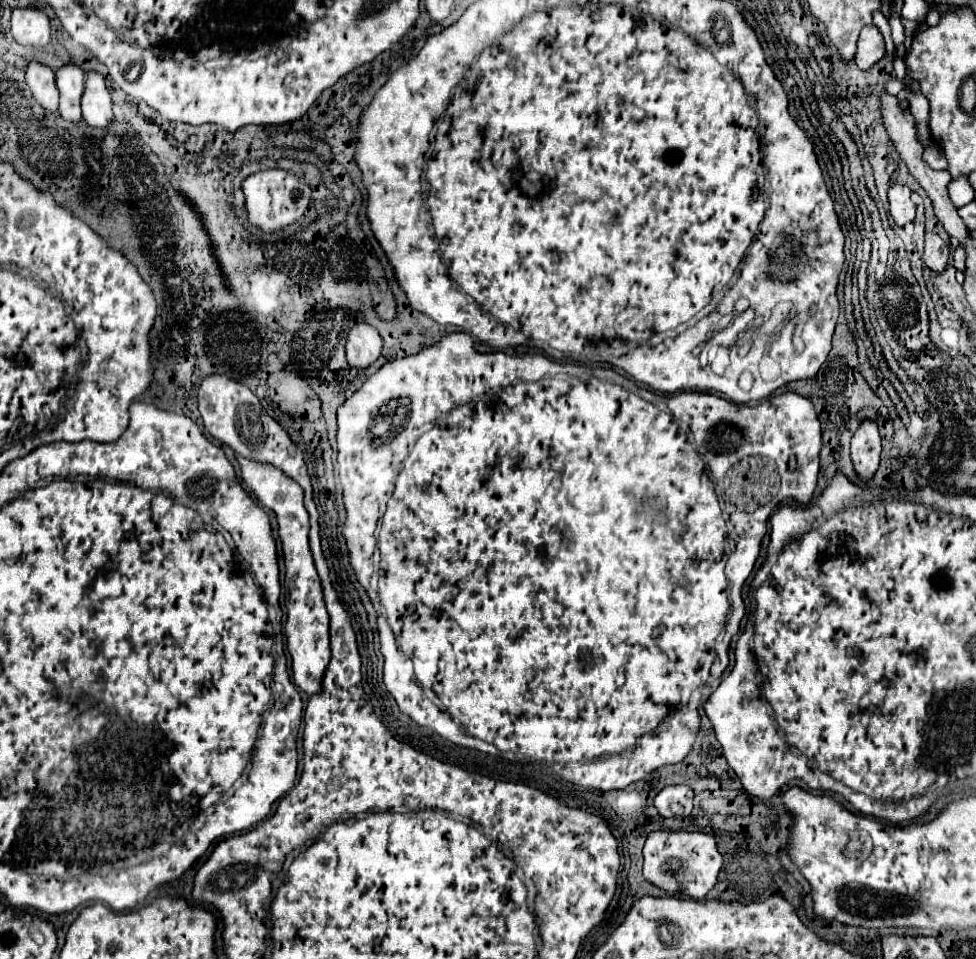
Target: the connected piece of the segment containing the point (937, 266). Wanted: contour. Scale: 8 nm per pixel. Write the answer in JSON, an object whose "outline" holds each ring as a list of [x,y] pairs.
{"outline":[[[935,233],[925,235],[925,253],[923,253],[923,263],[935,271],[941,273],[947,269],[949,263],[949,245]]]}

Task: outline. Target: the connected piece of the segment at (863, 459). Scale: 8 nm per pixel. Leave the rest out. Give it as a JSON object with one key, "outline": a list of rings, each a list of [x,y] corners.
{"outline":[[[863,421],[851,439],[851,461],[855,473],[863,483],[873,479],[879,467],[879,453],[881,453],[881,437],[877,425],[873,421]]]}

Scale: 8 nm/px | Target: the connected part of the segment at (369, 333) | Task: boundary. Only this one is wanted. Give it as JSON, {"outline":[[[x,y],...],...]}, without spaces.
{"outline":[[[359,323],[351,329],[347,339],[347,361],[355,369],[367,369],[381,357],[381,335],[375,327]]]}

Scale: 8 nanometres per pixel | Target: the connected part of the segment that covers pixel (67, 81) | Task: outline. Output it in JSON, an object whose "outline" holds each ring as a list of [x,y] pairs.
{"outline":[[[75,65],[61,67],[57,71],[57,89],[61,93],[59,115],[65,121],[79,123],[81,121],[81,97],[83,97],[83,89],[85,89],[83,71]]]}

